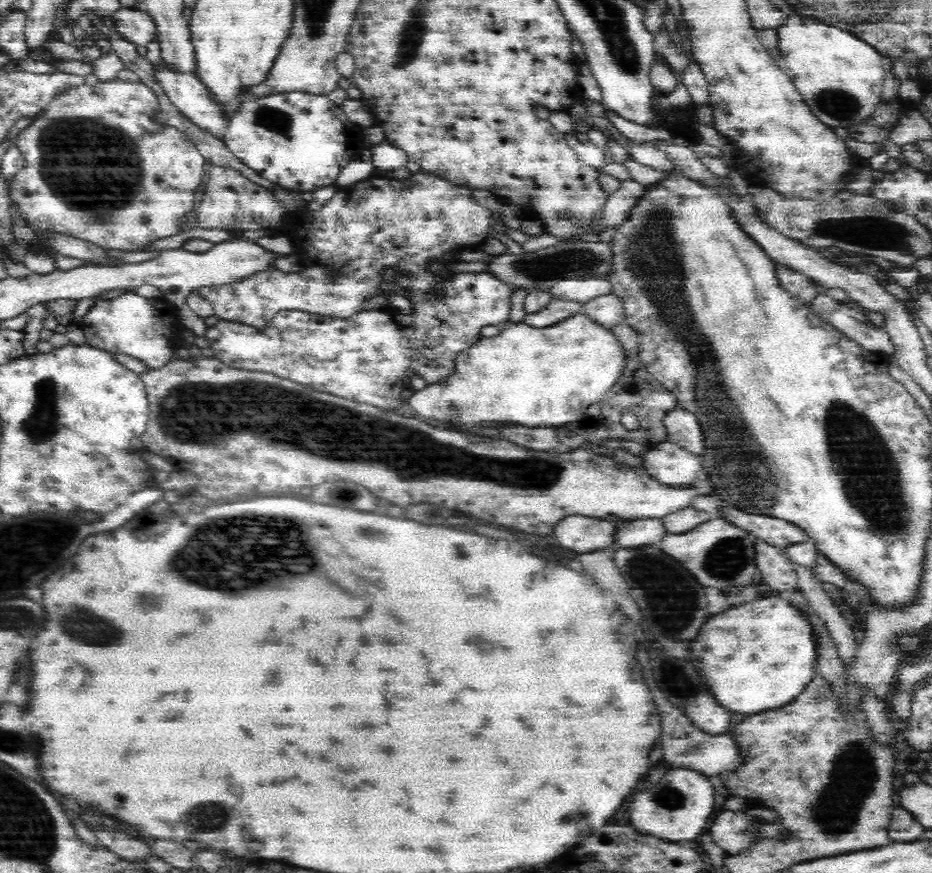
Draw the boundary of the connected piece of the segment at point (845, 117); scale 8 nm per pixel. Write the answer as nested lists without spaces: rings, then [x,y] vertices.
[[[799,15],[788,16],[777,30],[778,67],[792,80],[810,110],[832,129],[859,125],[882,101],[886,71],[882,55],[864,40],[834,26]]]

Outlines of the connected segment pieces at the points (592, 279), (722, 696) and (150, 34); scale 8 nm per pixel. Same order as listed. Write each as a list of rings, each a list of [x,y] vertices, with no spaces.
[[[606,276],[570,277],[557,280],[549,290],[553,298],[575,300],[586,303],[598,296],[612,293],[612,286]]]
[[[776,595],[774,598],[752,600],[738,608],[716,614],[701,627],[698,638],[693,640],[694,644],[690,644],[690,660],[696,662],[696,670],[710,686],[718,703],[739,718],[788,704],[806,690],[816,670],[818,643],[808,616]]]
[[[120,7],[111,15],[113,29],[118,35],[124,37],[134,45],[146,45],[153,42],[157,37],[157,27],[154,20],[143,11],[125,10]]]

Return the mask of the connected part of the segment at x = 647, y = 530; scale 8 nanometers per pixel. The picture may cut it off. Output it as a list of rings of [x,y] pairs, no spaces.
[[[640,518],[639,521],[616,523],[615,549],[636,550],[656,544],[668,534],[663,520]]]

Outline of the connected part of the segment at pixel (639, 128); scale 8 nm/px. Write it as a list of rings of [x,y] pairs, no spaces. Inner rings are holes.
[[[607,110],[606,117],[610,119],[610,122],[614,125],[614,127],[618,128],[619,132],[622,132],[622,135],[626,139],[630,142],[636,142],[636,144],[640,144],[640,142],[654,142],[655,140],[684,147],[697,144],[690,143],[690,141],[685,138],[678,138],[678,136],[674,136],[672,132],[662,130],[659,126],[652,128],[643,124],[638,124],[626,118],[622,118],[622,116],[616,114],[612,110]]]

